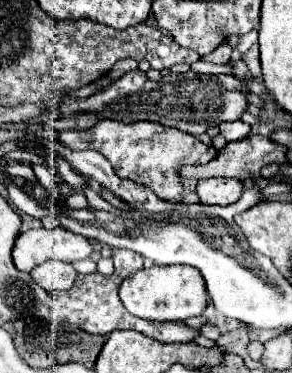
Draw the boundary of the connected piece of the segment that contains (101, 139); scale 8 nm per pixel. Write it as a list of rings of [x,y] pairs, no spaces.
[[[100,120],[90,130],[60,132],[58,141],[74,150],[98,150],[114,168],[120,178],[128,178],[136,184],[148,186],[164,200],[174,200],[182,194],[182,182],[178,168],[184,164],[204,164],[218,156],[216,148],[206,146],[196,136],[184,134],[176,128],[166,128],[154,122],[134,122],[122,124],[116,120]]]

